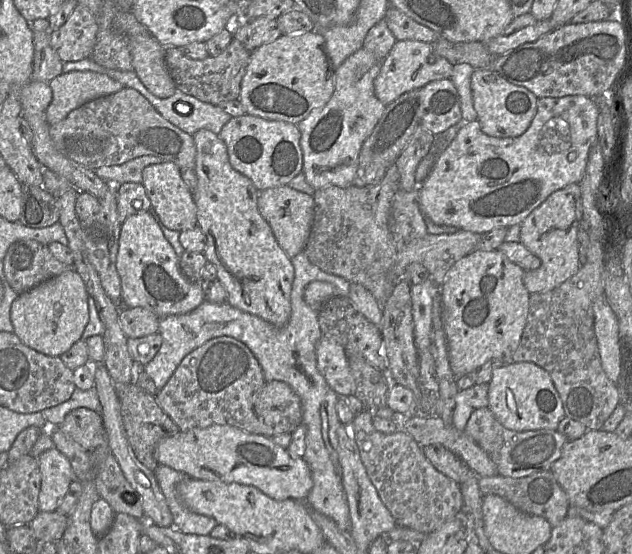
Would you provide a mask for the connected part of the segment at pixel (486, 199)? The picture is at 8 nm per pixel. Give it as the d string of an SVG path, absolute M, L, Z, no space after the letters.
M568 95L538 98L537 112L528 129L514 138L497 138L485 134L479 121L465 123L452 142L438 156L424 182L417 187L419 207L426 220L479 234L499 227L511 227L522 221L546 198L571 183L580 183L591 148L598 143L599 108L594 98Z

